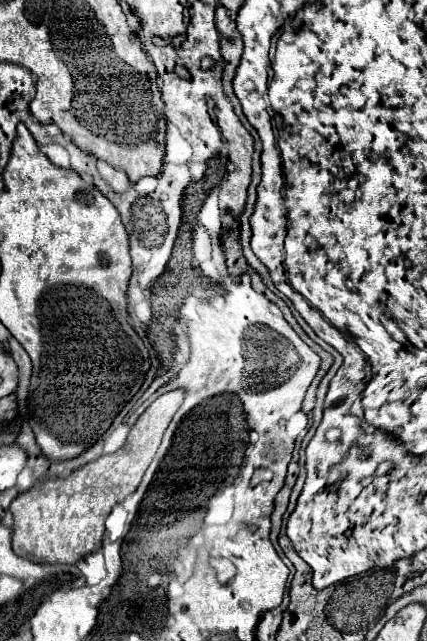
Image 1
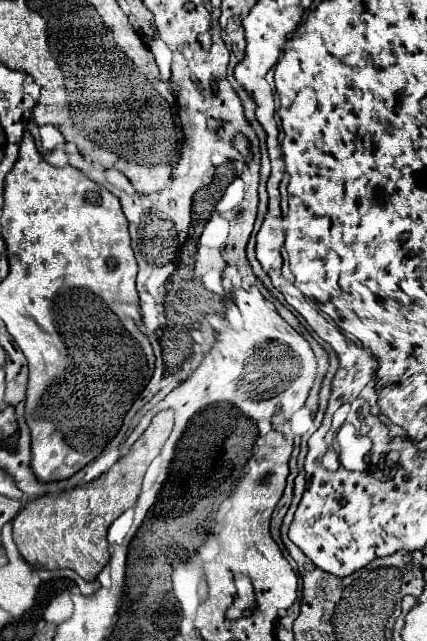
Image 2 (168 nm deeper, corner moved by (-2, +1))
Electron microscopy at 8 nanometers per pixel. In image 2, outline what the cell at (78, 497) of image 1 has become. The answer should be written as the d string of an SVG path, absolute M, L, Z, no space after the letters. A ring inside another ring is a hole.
M174 410L158 412L144 434L132 444L126 456L122 456L110 470L92 482L80 484L62 494L46 494L30 500L14 518L14 542L22 558L36 564L42 570L70 568L82 578L94 580L96 574L106 566L110 552L106 530L108 526L128 508L136 504L140 484L148 464L158 456L162 444L172 432Z

